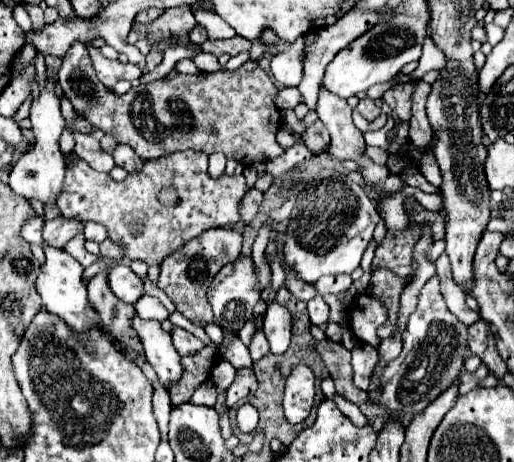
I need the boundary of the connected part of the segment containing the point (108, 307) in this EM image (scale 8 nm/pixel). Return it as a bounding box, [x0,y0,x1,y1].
[88,266,142,354]

